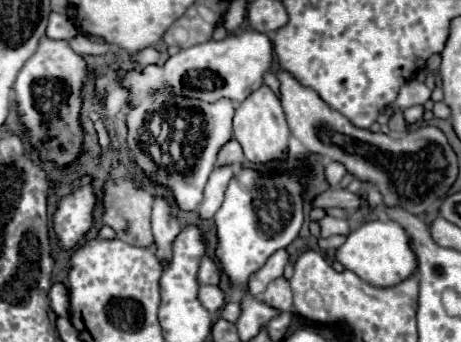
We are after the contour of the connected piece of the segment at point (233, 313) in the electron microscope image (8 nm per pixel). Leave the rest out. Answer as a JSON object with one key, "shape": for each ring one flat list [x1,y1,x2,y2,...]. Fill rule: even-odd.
{"shape":[[227,303,227,305,223,307,223,311,221,311,221,317,223,317,225,321,229,321,229,323,235,323,235,321,239,319,239,315,241,315,239,303]]}

